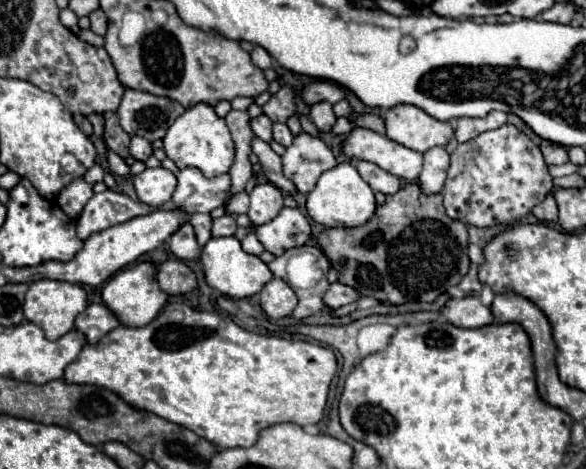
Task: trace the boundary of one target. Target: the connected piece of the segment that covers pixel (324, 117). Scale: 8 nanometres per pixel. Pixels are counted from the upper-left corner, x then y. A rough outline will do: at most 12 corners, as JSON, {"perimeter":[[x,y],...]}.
{"perimeter":[[329,102],[311,106],[311,120],[319,132],[331,132],[337,116]]}

